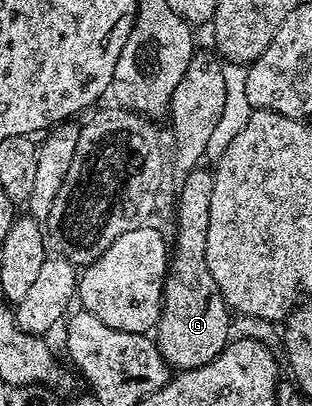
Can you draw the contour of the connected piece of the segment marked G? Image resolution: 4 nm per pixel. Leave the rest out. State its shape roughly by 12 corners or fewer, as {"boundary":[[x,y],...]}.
{"boundary":[[199,164],[175,204],[153,331],[175,372],[228,344],[233,319],[205,256],[214,173]]}

